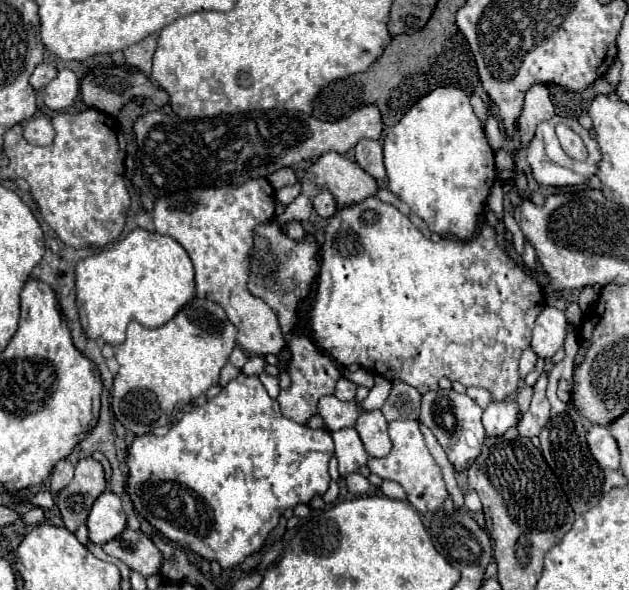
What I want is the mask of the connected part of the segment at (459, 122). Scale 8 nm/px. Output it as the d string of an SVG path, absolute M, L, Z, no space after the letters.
M437 87L429 95L421 97L403 119L391 127L383 139L385 169L387 169L387 189L395 193L403 203L419 215L431 233L455 235L459 241L469 241L475 237L479 227L479 217L487 205L491 187L497 181L495 155L485 137L485 129L479 117L473 113L469 97L457 87Z

